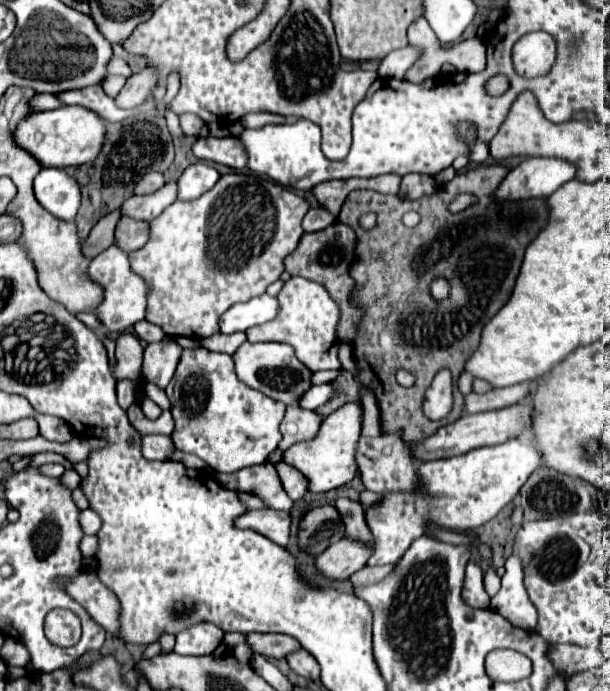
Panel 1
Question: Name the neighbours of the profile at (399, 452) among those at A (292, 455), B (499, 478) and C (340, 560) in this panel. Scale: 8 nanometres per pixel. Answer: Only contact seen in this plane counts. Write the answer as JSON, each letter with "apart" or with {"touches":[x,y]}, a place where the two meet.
{"A":{"touches":[355,453]},"B":{"touches":[397,491]},"C":"apart"}

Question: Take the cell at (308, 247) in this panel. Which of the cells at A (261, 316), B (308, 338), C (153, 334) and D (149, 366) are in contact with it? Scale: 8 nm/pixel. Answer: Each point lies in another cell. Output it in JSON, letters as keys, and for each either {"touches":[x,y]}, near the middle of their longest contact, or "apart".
{"A":"apart","B":{"touches":[329,295]},"C":"apart","D":"apart"}

